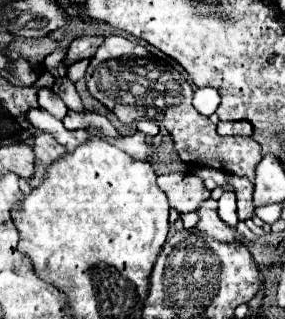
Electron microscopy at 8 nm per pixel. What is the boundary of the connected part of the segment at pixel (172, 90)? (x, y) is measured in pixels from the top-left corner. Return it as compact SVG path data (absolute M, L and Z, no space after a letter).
M107 36L95 58L89 60L85 82L87 92L107 110L117 114L123 124L133 124L141 118L161 122L173 138L175 150L183 162L245 176L251 182L255 180L255 166L261 160L259 144L251 136L219 136L215 124L193 108L193 88L183 80L183 74L137 42L123 36Z

